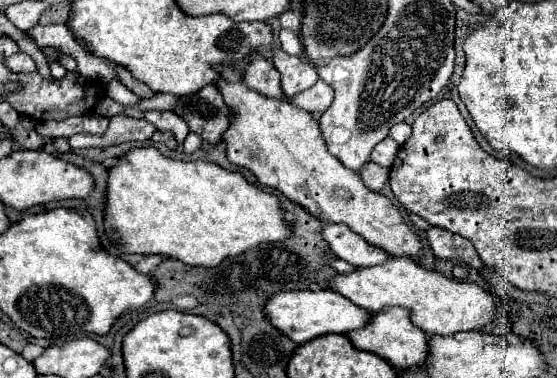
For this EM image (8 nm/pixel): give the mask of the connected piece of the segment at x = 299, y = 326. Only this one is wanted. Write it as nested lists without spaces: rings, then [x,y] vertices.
[[[280,290],[268,296],[264,304],[264,316],[268,322],[286,334],[292,342],[304,344],[322,334],[346,334],[368,322],[368,310],[358,308],[348,298],[332,290]]]

